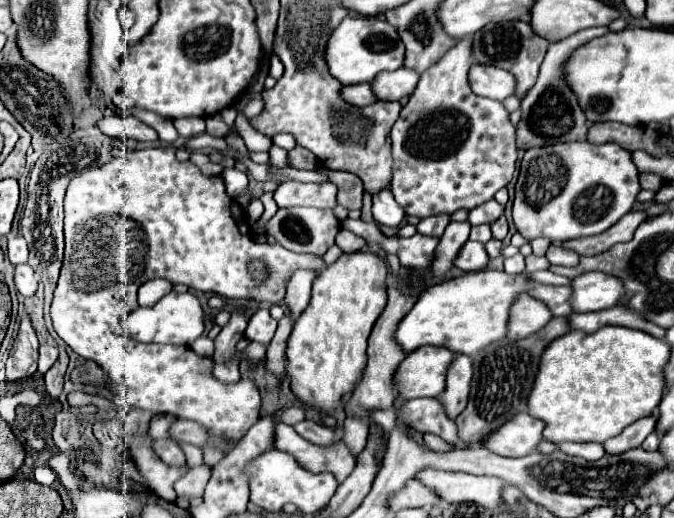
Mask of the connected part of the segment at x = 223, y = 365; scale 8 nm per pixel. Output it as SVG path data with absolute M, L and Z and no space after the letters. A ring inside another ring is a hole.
M215 360L215 368L213 368L213 376L217 376L217 380L225 382L225 384L233 384L239 380L239 370L237 370L237 360Z

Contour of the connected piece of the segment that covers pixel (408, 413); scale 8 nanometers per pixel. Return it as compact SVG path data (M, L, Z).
M437 398L407 400L405 408L401 408L401 420L405 420L407 426L411 426L423 434L431 432L431 434L441 436L449 444L455 444L457 448L465 448L465 444L461 444L461 440L457 440L455 422L445 416Z

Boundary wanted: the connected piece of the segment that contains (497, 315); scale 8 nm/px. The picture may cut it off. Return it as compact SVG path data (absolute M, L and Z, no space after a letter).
M479 270L471 274L461 274L451 280L443 280L421 292L411 312L397 324L393 338L405 354L425 344L445 346L453 354L479 352L487 344L505 338L509 306L513 298L527 288L529 282L523 278L523 274L509 276L497 270Z

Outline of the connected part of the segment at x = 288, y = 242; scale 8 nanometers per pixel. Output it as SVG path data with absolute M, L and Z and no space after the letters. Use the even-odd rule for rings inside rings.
M279 208L277 214L265 224L267 234L273 234L277 242L291 250L291 252L311 252L317 256L323 256L327 248L335 244L335 236L341 230L339 220L333 216L331 210L321 210L321 208Z

